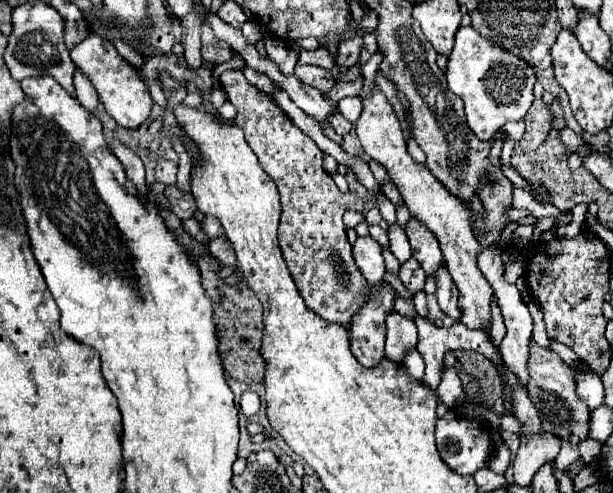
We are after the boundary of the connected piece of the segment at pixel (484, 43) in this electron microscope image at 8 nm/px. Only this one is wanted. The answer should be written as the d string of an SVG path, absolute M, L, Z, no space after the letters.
M472 26L456 32L454 50L448 56L448 88L464 100L470 130L480 140L490 140L506 122L522 120L532 106L534 70L522 58L502 50L502 46L482 38Z

